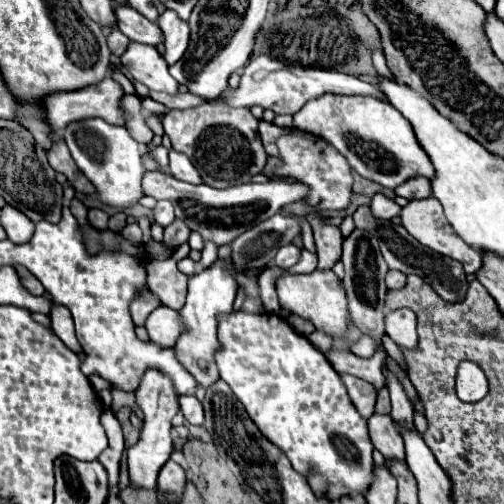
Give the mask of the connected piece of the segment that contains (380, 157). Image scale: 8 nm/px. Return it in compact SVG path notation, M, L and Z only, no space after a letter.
M327 93L321 95L319 99L311 99L311 103L305 103L295 115L293 115L293 127L305 133L311 133L315 137L327 139L327 143L331 143L339 153L345 155L345 159L349 161L349 165L365 179L379 183L385 189L395 189L401 183L405 183L407 179L415 177L415 175L423 175L423 177L433 177L435 169L427 157L427 153L423 153L421 145L415 139L415 133L411 129L411 125L407 123L407 119L403 119L403 115L391 107L387 101L381 101L377 97L369 97L369 95L335 95L335 93Z

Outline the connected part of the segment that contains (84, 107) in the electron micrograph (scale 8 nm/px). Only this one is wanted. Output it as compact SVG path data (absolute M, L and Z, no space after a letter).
M105 77L101 83L97 85L91 85L91 87L85 87L85 89L79 89L79 91L71 91L71 93L53 93L53 95L47 95L43 99L43 111L47 115L47 121L53 129L59 129L63 131L69 123L77 121L77 119L93 119L93 117L99 117L111 125L119 125L119 127L125 127L127 123L127 115L121 107L121 99L123 99L125 91L123 87L113 81L111 77Z

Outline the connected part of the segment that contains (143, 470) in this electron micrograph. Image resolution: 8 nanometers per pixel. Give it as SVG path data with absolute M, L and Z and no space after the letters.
M149 369L143 379L139 389L135 391L137 397L137 405L143 409L143 429L141 429L141 439L137 445L133 445L129 449L129 477L131 477L131 485L135 487L147 487L147 489L155 489L157 485L157 475L159 469L163 467L163 463L167 463L173 445L171 445L171 419L175 417L175 413L179 411L179 403L177 403L177 395L173 391L171 381L161 375L155 369Z

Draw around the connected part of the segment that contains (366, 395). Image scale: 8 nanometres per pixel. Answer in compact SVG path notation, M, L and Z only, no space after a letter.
M341 375L341 379L343 379L345 387L349 389L349 397L351 397L355 409L368 421L375 409L375 397L377 397L375 387L363 379L353 377L353 375Z

